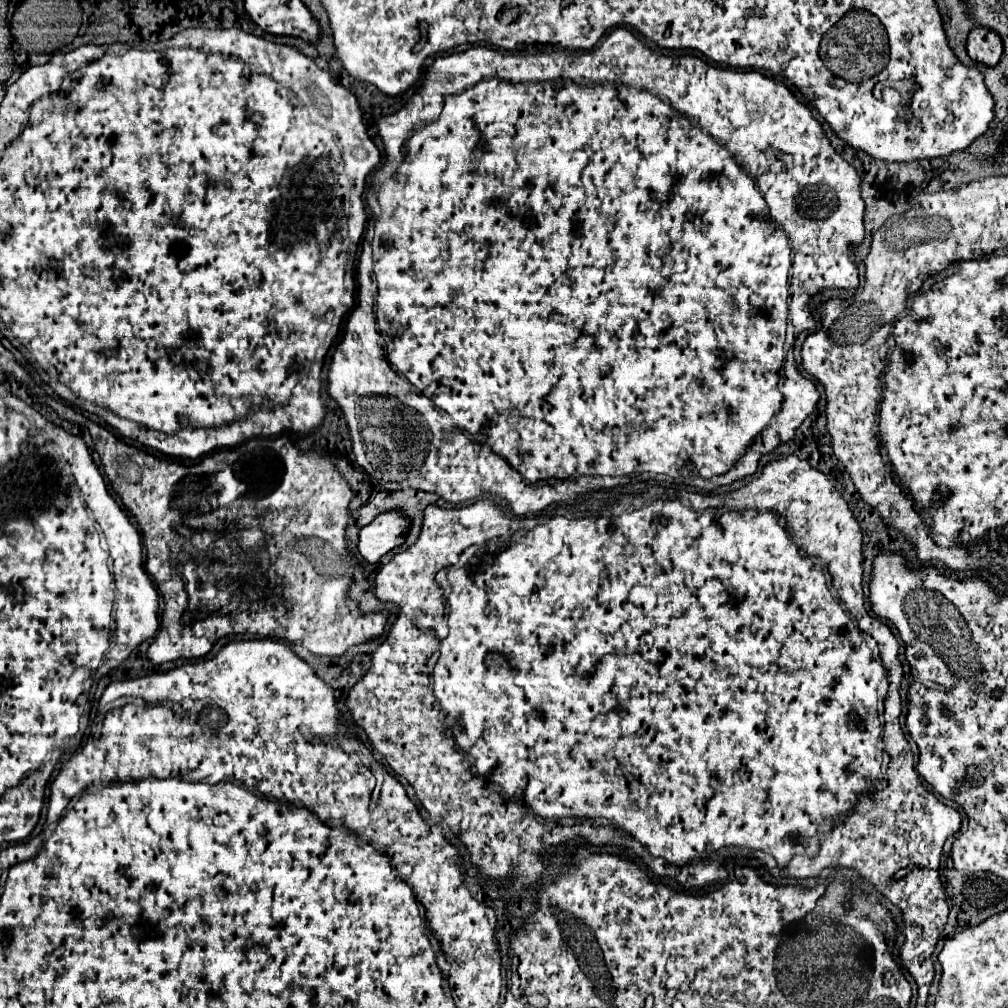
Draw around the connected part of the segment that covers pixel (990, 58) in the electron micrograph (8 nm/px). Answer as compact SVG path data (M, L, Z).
M974 28L968 34L966 50L974 62L992 68L998 64L998 60L1002 56L1002 40L998 34L994 34L988 28Z

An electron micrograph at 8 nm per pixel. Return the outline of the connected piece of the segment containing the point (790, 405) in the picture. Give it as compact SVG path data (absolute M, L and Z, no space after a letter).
M786 362L786 374L780 380L780 392L784 392L784 402L772 426L762 430L762 456L770 454L776 446L788 442L796 428L814 412L820 394L814 382L798 374L794 362Z

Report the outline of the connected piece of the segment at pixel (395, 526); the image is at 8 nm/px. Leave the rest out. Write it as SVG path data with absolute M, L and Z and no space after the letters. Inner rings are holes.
M400 512L378 514L370 524L360 530L358 552L370 564L378 564L384 554L404 542L410 522Z

